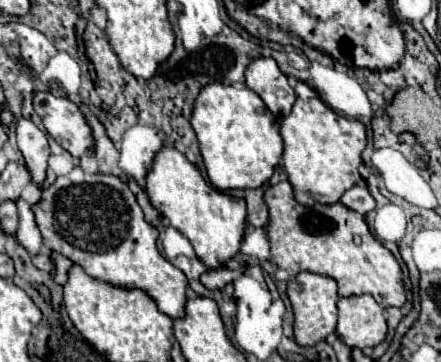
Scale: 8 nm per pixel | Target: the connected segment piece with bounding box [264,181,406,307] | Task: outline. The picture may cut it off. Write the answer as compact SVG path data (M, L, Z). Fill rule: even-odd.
M290 181L268 187L264 199L270 209L270 261L278 269L286 269L290 275L310 271L332 277L338 281L340 297L368 293L382 307L402 307L406 303L402 269L396 257L370 233L364 217L358 217L342 203L304 207L294 201Z

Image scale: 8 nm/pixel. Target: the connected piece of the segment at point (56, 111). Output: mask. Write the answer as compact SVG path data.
M50 91L34 93L34 109L42 117L46 131L74 157L94 155L92 129L76 103L56 97Z

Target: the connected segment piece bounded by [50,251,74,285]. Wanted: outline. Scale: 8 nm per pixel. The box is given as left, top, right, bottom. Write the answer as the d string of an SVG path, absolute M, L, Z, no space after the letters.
M50 253L50 257L52 257L52 263L54 263L54 281L56 283L60 283L60 285L64 285L66 283L66 277L68 277L68 269L74 265L70 259L66 259L66 257L62 257L60 253Z

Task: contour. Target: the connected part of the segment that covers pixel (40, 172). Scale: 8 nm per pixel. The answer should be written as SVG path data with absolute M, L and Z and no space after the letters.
M20 117L18 127L16 127L16 137L18 137L18 147L24 155L26 167L30 171L32 183L42 189L42 183L46 179L46 167L48 167L48 157L50 157L50 147L46 133L40 131L32 121Z

